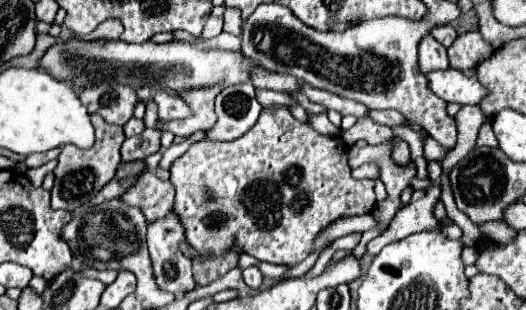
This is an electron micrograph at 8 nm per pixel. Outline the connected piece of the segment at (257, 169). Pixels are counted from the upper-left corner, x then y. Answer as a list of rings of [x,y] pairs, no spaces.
[[[284,107],[264,109],[262,115],[260,115],[260,119],[256,121],[256,125],[250,131],[246,131],[242,137],[234,139],[234,141],[204,141],[202,139],[202,141],[192,143],[188,147],[188,151],[172,163],[172,167],[170,167],[170,183],[176,187],[176,213],[180,213],[182,221],[184,221],[186,239],[198,251],[200,259],[204,259],[204,257],[218,257],[220,249],[228,251],[232,247],[238,247],[242,253],[248,253],[248,255],[256,257],[258,261],[294,267],[294,265],[298,265],[302,259],[306,259],[310,255],[314,237],[326,225],[330,225],[338,217],[350,217],[350,215],[370,213],[374,209],[374,205],[376,205],[374,183],[370,179],[352,179],[350,177],[350,167],[348,167],[348,161],[346,161],[346,143],[340,137],[320,135],[318,131],[312,129],[312,125],[300,123],[298,119],[294,119],[292,113],[288,109],[284,109]]]

